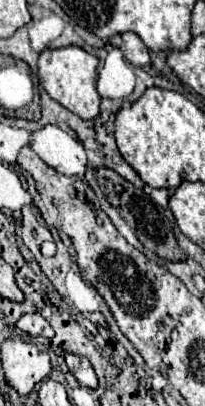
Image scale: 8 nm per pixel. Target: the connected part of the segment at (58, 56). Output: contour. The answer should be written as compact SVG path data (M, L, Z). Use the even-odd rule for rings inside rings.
M77 45L45 49L39 55L39 79L45 91L63 107L73 111L81 119L93 119L99 115L99 103L101 103L101 97L97 93L97 65L99 59Z

